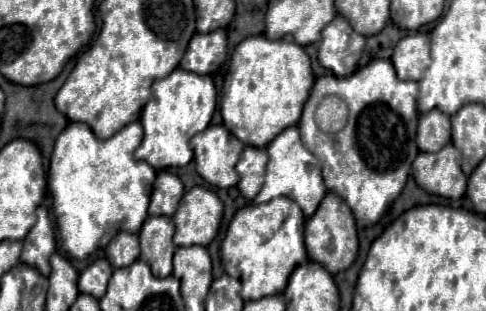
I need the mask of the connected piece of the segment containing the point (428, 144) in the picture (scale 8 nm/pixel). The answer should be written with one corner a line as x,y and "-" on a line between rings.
433,109
429,113
423,113
419,117
419,129
417,129
417,147
419,151
437,151
451,143
451,125
449,115
441,113
439,109

